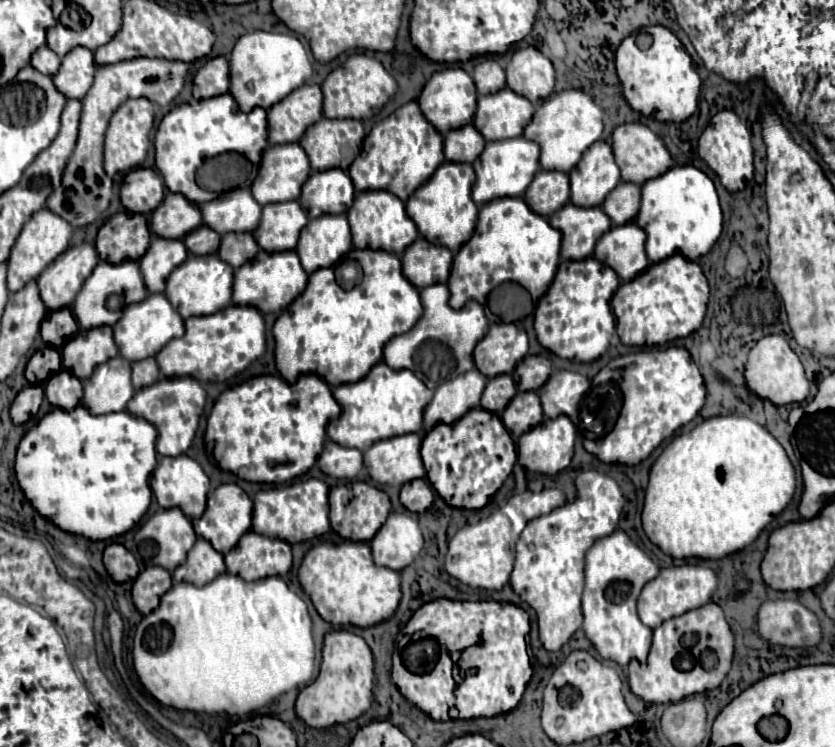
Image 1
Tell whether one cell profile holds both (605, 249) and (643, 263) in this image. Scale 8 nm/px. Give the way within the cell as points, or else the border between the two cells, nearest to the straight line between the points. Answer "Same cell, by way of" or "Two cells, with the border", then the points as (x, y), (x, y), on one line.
Same cell, by way of (634, 267)

